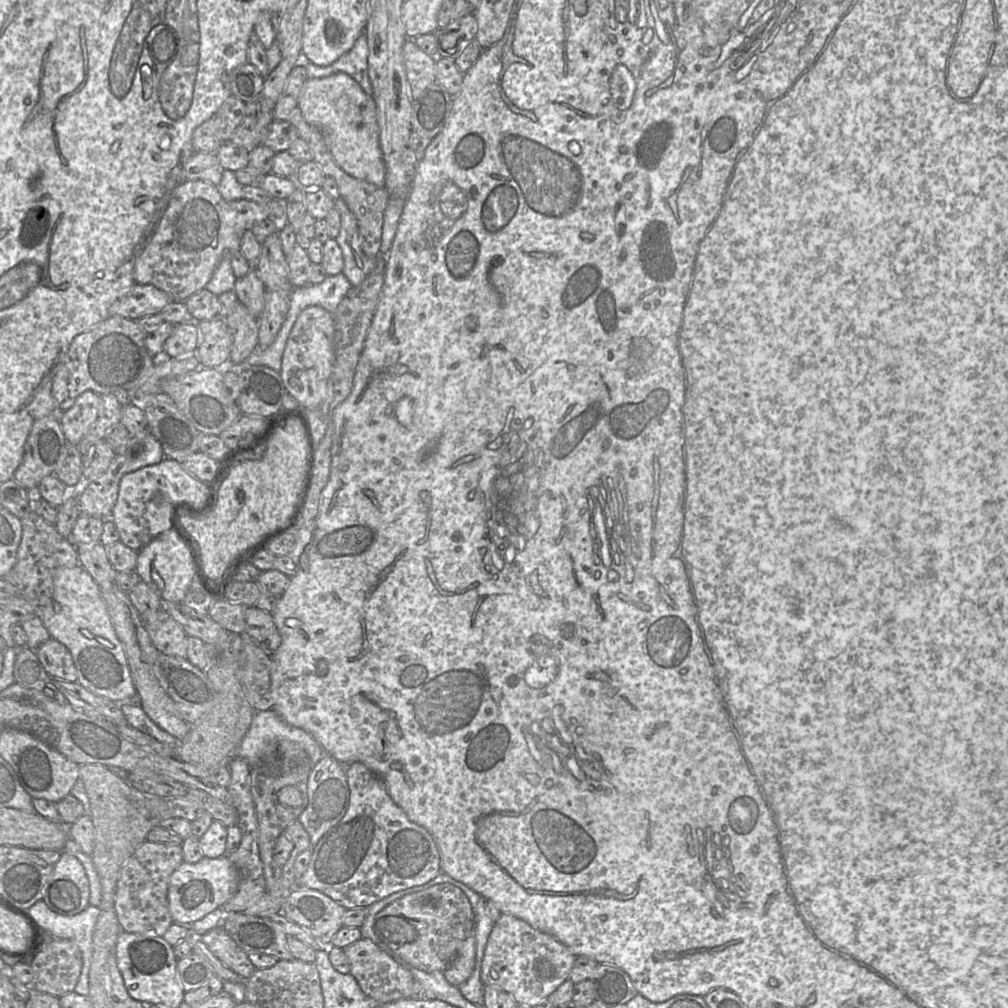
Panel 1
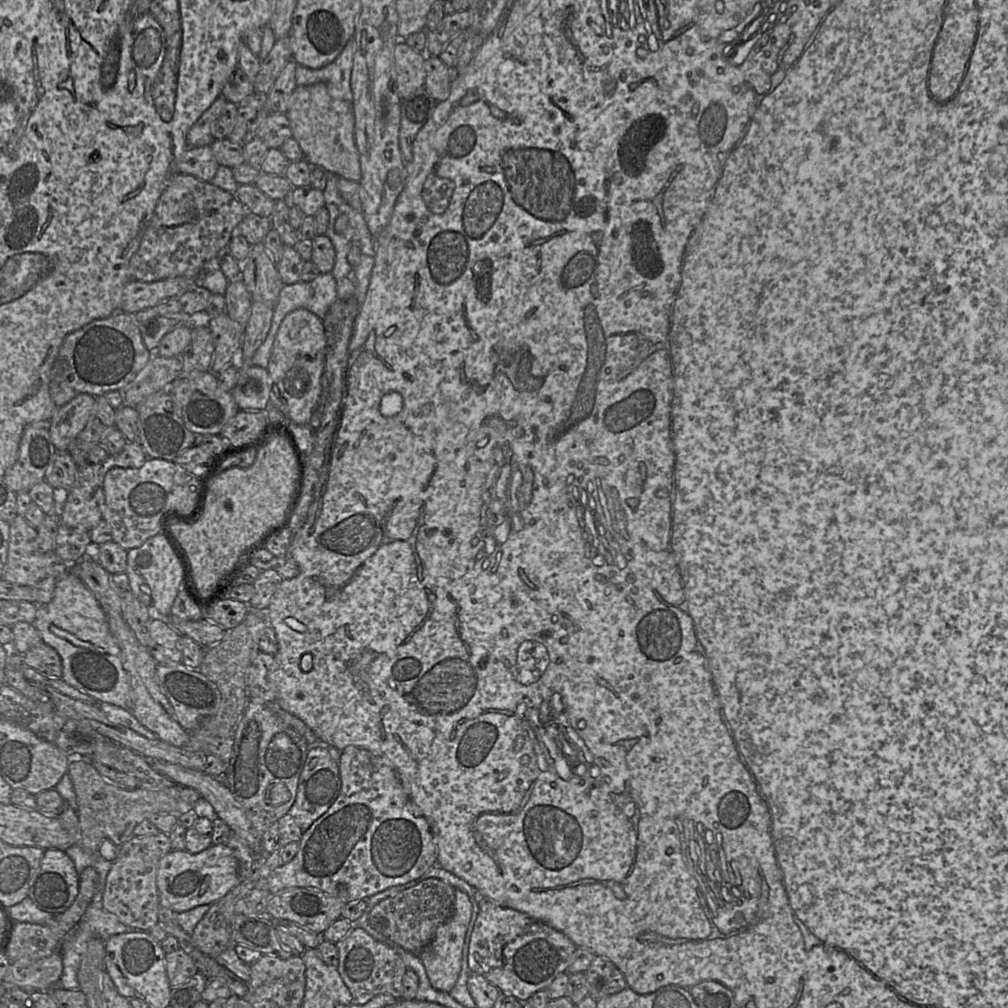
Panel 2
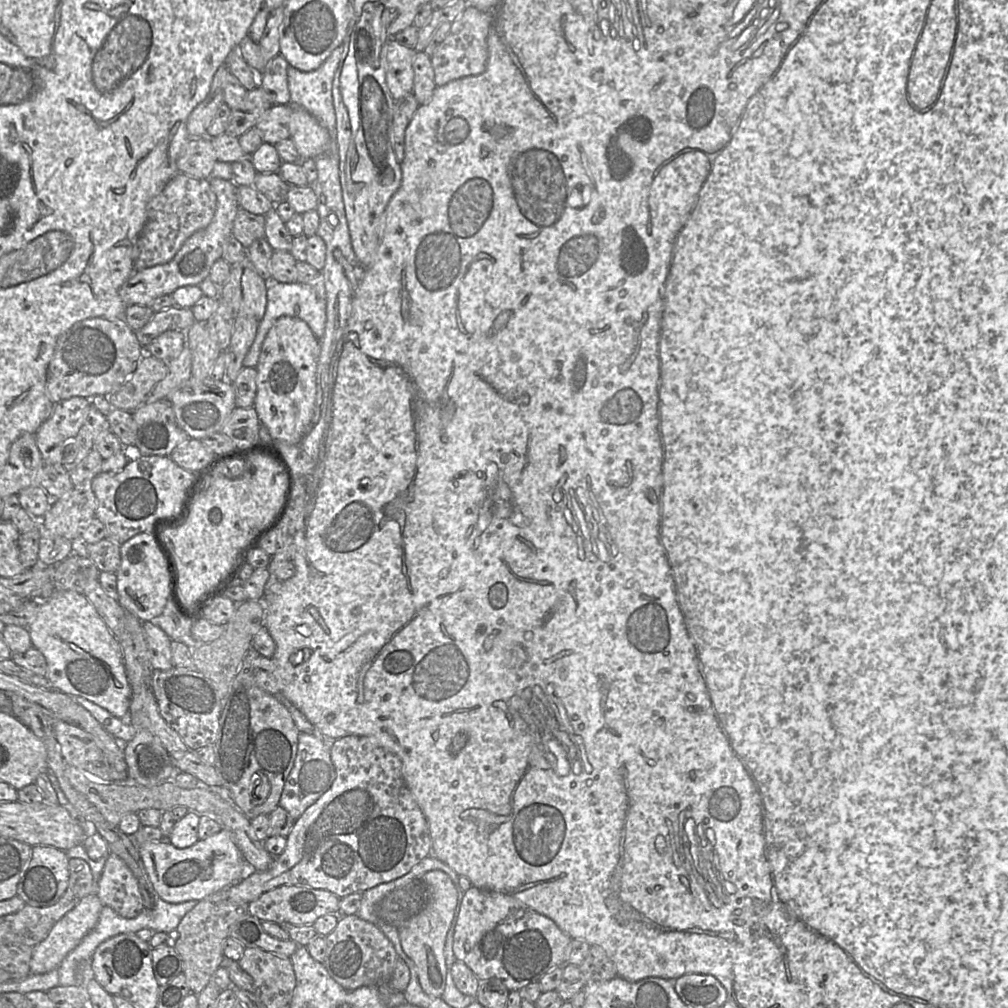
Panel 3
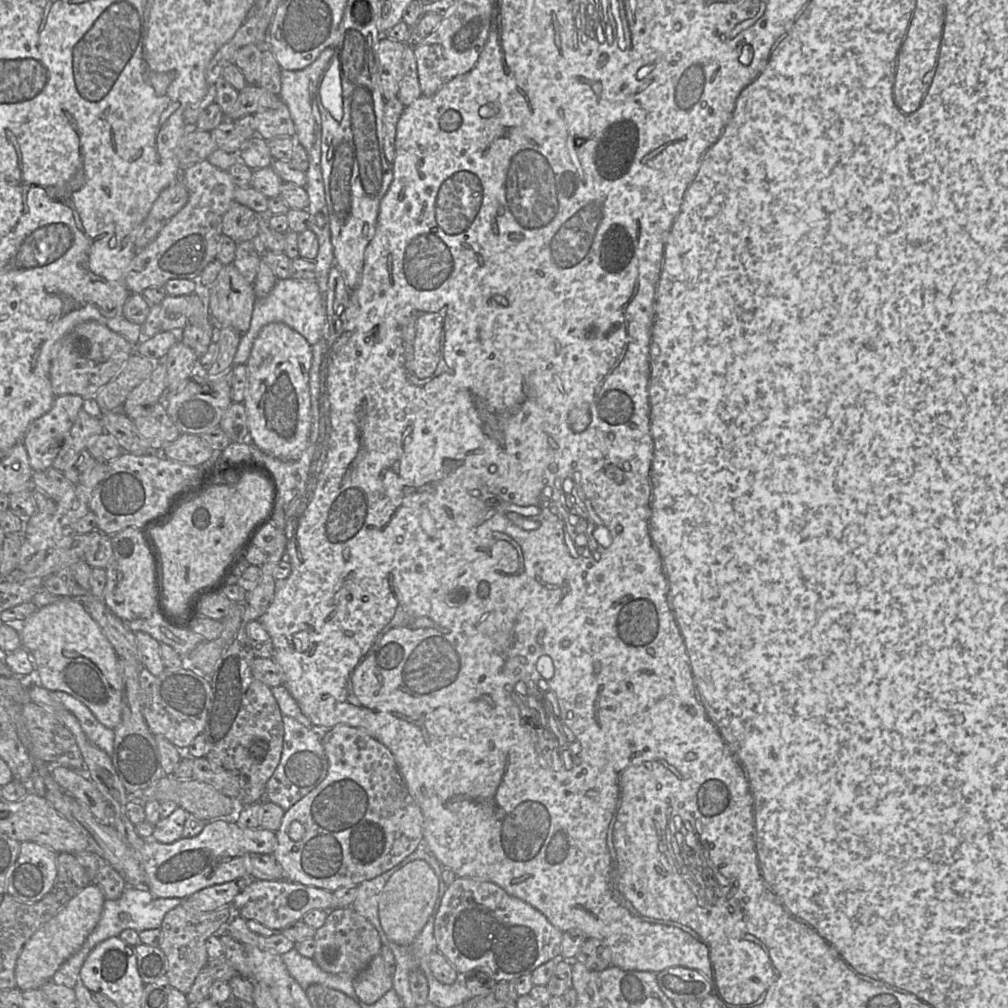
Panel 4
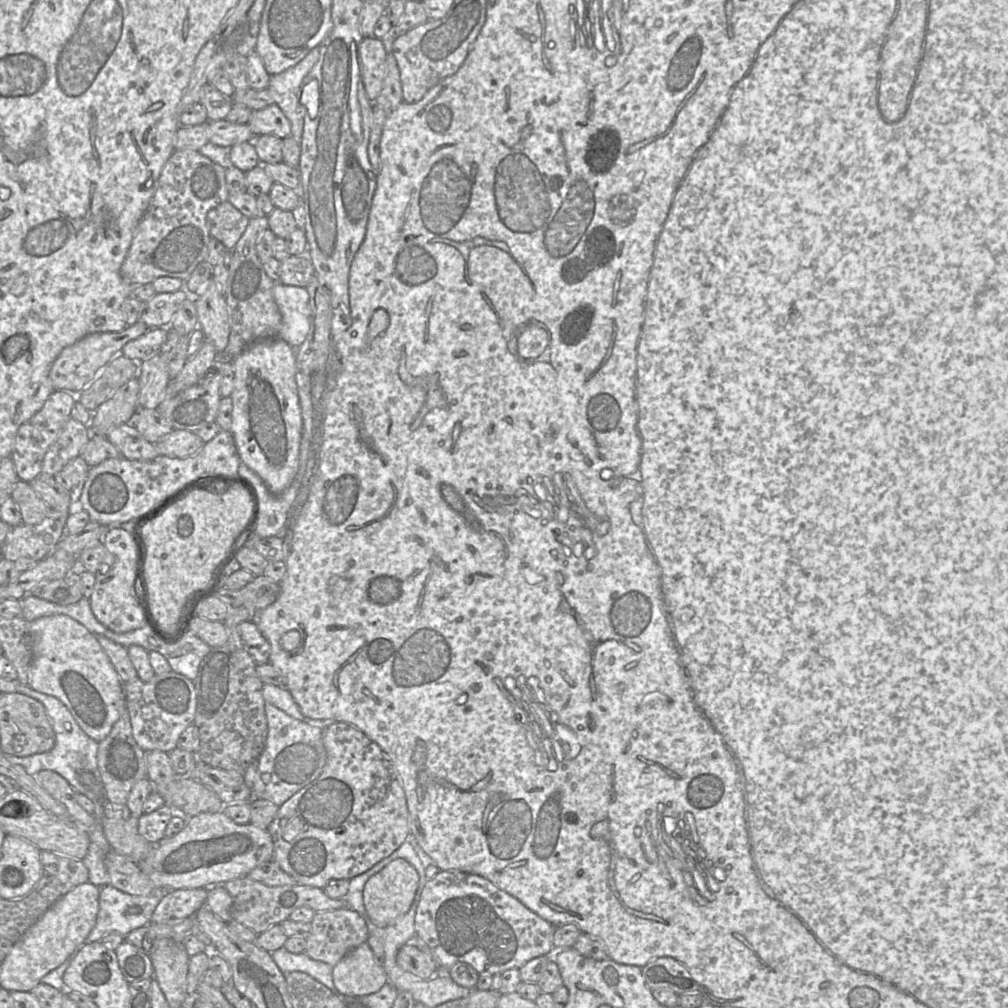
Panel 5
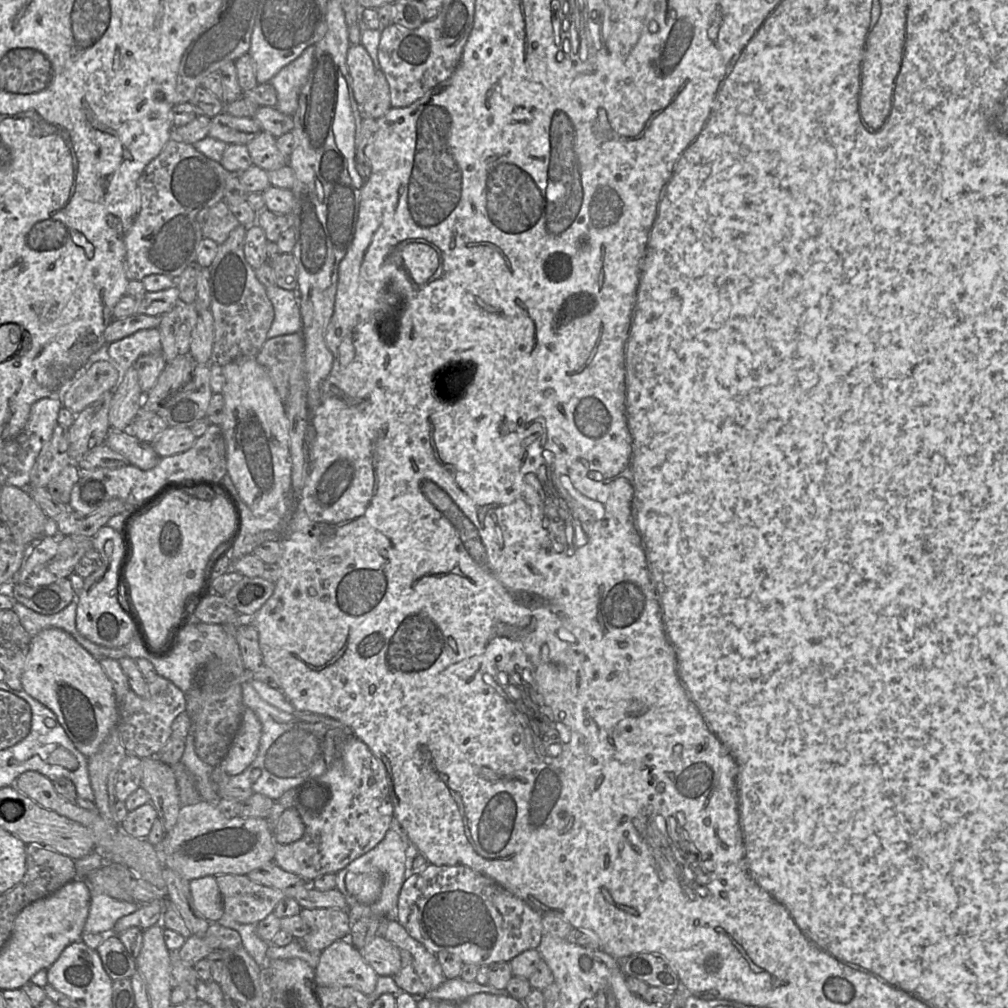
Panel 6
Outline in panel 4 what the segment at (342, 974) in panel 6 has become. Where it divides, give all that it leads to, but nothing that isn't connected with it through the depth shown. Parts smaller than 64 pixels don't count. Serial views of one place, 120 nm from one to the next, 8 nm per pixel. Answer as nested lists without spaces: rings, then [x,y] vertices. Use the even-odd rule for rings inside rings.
[[[376,955],[365,969],[354,977],[353,987],[359,999],[367,1004],[375,1003],[387,991],[393,988],[392,974],[387,970],[381,955]]]

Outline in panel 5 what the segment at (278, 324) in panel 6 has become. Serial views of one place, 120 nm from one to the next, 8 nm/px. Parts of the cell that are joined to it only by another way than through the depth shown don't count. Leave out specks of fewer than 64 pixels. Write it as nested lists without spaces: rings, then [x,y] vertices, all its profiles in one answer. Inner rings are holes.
[[[275,282],[272,294],[281,314],[277,337],[298,348],[305,341],[312,324],[308,291],[304,287]]]

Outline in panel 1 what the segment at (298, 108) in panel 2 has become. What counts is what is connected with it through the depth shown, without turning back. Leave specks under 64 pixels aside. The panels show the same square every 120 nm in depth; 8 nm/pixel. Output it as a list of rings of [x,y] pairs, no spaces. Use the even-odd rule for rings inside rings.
[[[348,74],[308,78],[300,91],[298,107],[309,124],[323,134],[337,164],[350,176],[384,187],[386,166],[379,142],[377,107],[371,95]]]

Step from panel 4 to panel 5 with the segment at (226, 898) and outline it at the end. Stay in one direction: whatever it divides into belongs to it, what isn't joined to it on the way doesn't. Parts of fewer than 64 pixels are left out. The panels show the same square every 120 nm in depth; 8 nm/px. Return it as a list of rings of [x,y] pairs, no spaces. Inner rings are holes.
[[[178,889],[167,893],[159,902],[151,917],[151,923],[175,924],[205,906],[208,889]]]

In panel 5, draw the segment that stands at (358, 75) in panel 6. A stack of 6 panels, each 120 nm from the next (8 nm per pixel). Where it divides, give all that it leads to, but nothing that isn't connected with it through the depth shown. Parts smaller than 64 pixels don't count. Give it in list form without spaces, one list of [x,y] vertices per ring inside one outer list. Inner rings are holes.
[[[377,37],[364,38],[358,47],[361,75],[368,98],[374,102],[386,77],[386,48]]]

